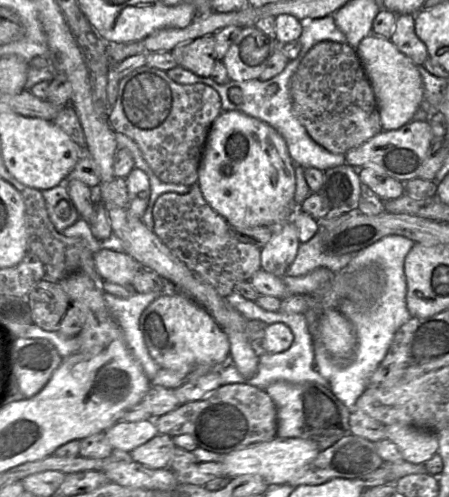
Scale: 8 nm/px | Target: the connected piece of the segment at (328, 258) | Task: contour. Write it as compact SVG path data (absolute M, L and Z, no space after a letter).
M319 232L308 242L300 244L297 255L286 272L286 276L299 277L317 268L327 268L334 274L345 269L354 254L332 256L324 252L323 236Z

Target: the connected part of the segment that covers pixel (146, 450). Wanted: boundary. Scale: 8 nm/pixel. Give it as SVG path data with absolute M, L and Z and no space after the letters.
M158 434L157 436L148 440L146 443L133 449L129 454L122 455L128 455L128 457L133 461L138 462L149 468L164 469L169 467L169 460L175 447L176 445L173 441L173 437L167 434Z

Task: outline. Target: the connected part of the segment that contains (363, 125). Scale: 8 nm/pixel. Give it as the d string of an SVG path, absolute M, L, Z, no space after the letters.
M322 41L304 56L290 81L293 110L309 136L334 154L345 154L382 131L373 88L355 48Z

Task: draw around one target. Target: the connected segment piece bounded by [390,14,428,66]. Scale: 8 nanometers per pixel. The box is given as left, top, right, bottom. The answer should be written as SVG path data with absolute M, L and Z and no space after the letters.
M413 14L398 15L390 40L401 53L417 66L422 65L428 58L428 51L415 33L414 22L415 15Z

